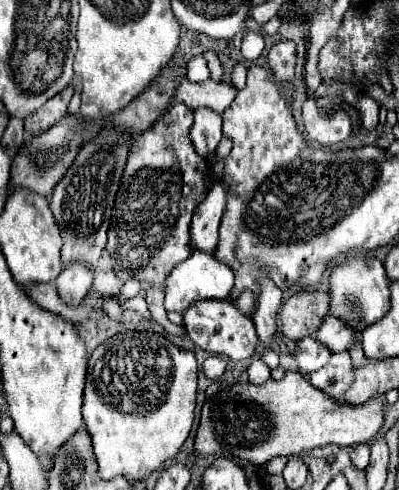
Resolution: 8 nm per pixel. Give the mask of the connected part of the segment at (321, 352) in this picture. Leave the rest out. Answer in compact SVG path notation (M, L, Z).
M304 337L302 341L296 343L296 351L292 357L296 359L302 373L312 373L316 369L322 369L330 355L332 351L326 349L326 345L322 345L318 339Z

